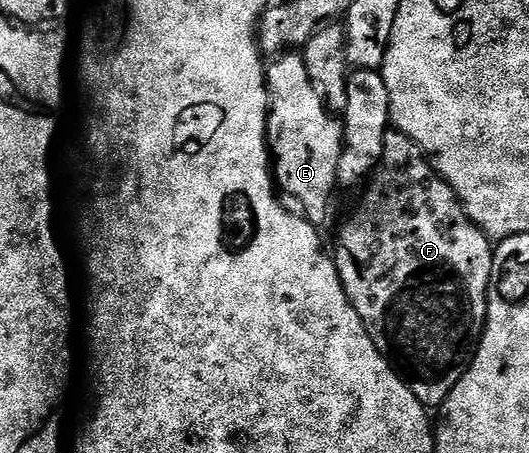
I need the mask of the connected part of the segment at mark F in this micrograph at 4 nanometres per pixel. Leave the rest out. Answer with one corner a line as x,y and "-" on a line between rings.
390,130
389,136
385,138
381,159
377,162
376,167
373,168
373,174
368,176
364,187
365,192
361,195
361,204
350,213
349,220
346,221
345,228
341,231
341,244
337,247
337,255
335,251
337,276
341,278
341,284
355,309
355,313
359,313
359,317
365,321
365,326
369,328
375,345
379,348
384,348
386,339
393,346
394,353
401,358
401,363
399,362
400,374
415,393
415,397
419,397
419,401
426,409
440,408
446,397
451,393
451,389
455,389
455,385
459,385
463,373
469,371
470,365
473,364
477,347
481,343
481,336
485,333
489,286
493,276
494,244
489,236
474,223
468,212
465,211
465,206
462,205
461,199
455,193
452,185
438,175
436,166
431,162
429,156
426,155
425,150
402,131

